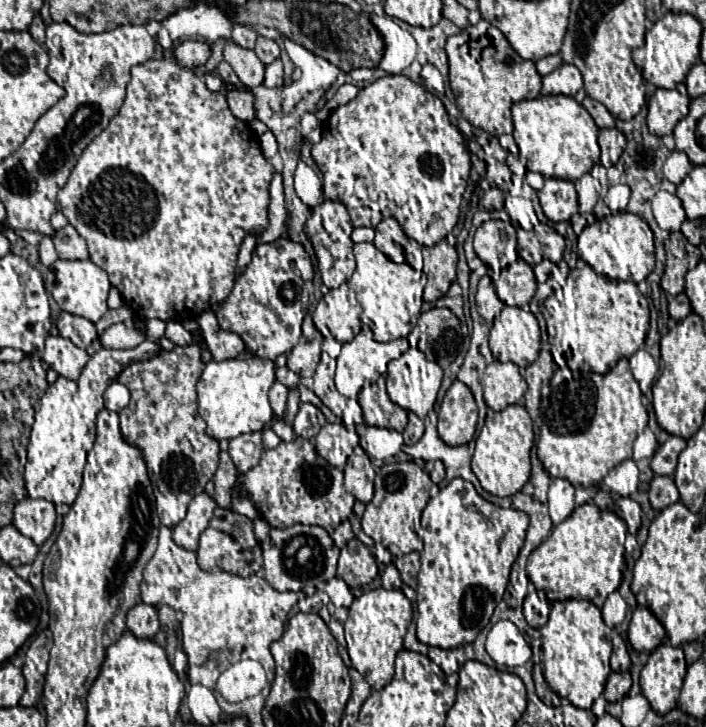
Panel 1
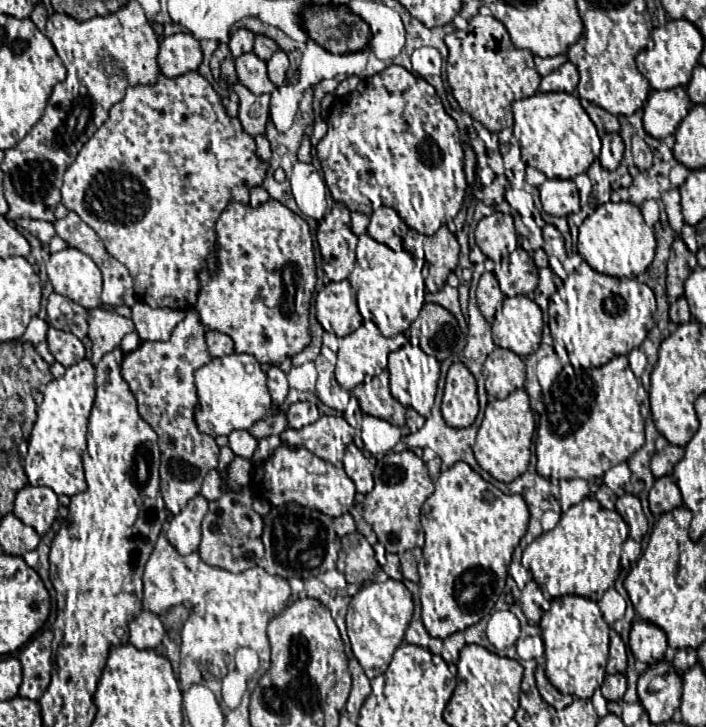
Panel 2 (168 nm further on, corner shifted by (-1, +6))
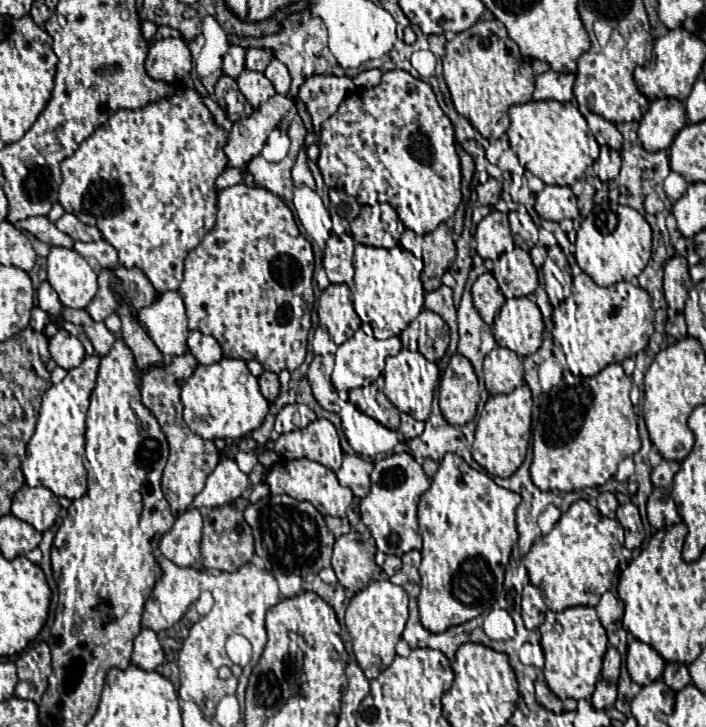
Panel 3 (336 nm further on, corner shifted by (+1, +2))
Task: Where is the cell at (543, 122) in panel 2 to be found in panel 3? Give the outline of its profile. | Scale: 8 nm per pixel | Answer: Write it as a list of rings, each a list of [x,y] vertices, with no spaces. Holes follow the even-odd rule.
[[[531,100],[511,106],[511,126],[507,130],[511,150],[519,156],[523,168],[541,178],[545,184],[573,186],[585,176],[587,168],[599,157],[600,145],[591,134],[587,122],[575,104],[557,100]]]

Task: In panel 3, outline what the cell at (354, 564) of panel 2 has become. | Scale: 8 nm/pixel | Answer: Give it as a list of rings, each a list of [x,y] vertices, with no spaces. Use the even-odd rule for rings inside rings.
[[[351,530],[333,546],[333,570],[337,580],[351,592],[363,590],[371,582],[375,556],[363,544],[361,534]]]

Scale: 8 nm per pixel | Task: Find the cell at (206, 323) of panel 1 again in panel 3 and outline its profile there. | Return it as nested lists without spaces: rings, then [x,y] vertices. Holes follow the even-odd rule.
[[[191,332],[187,338],[187,346],[189,346],[189,352],[199,360],[199,364],[213,364],[223,358],[223,350],[213,336]]]

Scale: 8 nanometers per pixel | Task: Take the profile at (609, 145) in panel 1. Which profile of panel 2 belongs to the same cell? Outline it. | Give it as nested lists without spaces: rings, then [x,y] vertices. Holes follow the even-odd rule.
[[[603,134],[601,136],[601,142],[603,142],[603,148],[601,148],[598,157],[601,166],[605,170],[611,170],[613,172],[613,170],[617,170],[619,162],[623,159],[623,150],[625,150],[623,140],[621,140],[619,134]]]

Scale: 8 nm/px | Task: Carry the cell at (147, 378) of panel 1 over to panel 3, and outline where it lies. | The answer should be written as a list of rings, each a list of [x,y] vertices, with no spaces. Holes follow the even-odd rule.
[[[187,352],[181,356],[173,356],[169,364],[157,364],[151,366],[147,372],[139,376],[139,392],[141,392],[141,402],[151,410],[151,414],[157,418],[167,444],[169,444],[169,460],[163,472],[161,488],[163,494],[171,506],[173,514],[185,512],[193,498],[201,492],[201,486],[205,484],[205,478],[215,470],[219,462],[219,450],[211,440],[205,440],[191,432],[183,420],[183,404],[181,404],[181,386],[183,382],[197,370],[199,362],[197,358]]]

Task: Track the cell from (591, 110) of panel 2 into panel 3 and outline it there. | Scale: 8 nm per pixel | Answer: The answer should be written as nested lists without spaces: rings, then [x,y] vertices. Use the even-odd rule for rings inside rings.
[[[585,110],[583,116],[585,116],[585,120],[587,120],[587,124],[589,124],[589,130],[593,132],[593,136],[595,136],[595,140],[597,140],[599,144],[605,144],[605,146],[609,146],[609,148],[613,148],[613,150],[621,150],[623,136],[621,136],[621,132],[617,130],[615,124],[611,124],[611,122],[605,120],[603,116],[593,114],[593,112],[589,112],[589,110]]]

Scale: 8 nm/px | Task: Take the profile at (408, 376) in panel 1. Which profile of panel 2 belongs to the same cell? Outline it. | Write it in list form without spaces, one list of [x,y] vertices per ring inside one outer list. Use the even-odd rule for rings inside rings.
[[[405,344],[403,348],[399,348],[399,350],[389,354],[387,371],[393,398],[399,400],[401,406],[411,406],[421,416],[427,418],[427,414],[431,414],[434,405],[441,373],[440,362],[435,360],[435,358],[431,358],[431,356],[427,356],[427,354],[423,354],[423,350],[419,350],[419,346]]]

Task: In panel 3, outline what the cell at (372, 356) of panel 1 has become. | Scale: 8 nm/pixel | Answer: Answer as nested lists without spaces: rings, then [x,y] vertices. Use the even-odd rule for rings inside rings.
[[[361,322],[361,328],[349,340],[345,340],[335,352],[335,368],[333,368],[333,374],[331,374],[333,386],[339,392],[341,390],[347,392],[351,388],[359,388],[359,386],[365,386],[373,380],[377,380],[379,374],[383,372],[387,356],[397,356],[399,350],[401,350],[401,340],[398,336],[392,336],[387,340],[377,340],[371,332],[371,326]]]

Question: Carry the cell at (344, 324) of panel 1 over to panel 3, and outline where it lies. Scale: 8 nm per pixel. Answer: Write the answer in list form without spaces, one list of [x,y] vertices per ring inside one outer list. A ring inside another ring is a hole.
[[[331,284],[325,288],[318,299],[317,314],[335,344],[343,344],[361,326],[347,284]]]

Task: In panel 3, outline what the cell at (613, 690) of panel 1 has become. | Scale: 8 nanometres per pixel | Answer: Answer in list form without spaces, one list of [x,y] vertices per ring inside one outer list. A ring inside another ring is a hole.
[[[599,680],[597,688],[593,692],[593,706],[599,708],[599,710],[609,708],[609,706],[615,704],[615,698],[617,698],[617,686],[611,684],[611,682]]]

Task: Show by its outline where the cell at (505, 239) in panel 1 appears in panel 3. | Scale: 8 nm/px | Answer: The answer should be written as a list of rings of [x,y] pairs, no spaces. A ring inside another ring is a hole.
[[[491,210],[489,216],[485,216],[477,224],[475,232],[475,242],[477,242],[477,254],[483,260],[497,260],[503,252],[509,252],[515,248],[513,236],[509,230],[509,220],[507,214]]]

